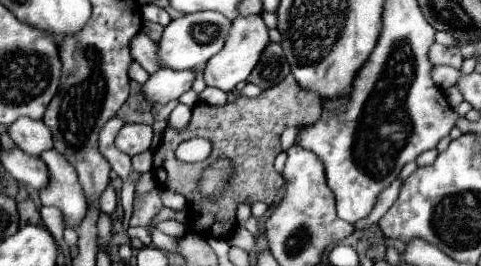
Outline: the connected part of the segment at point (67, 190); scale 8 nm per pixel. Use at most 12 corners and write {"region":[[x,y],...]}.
{"region":[[53,149],[41,203],[61,209],[65,229],[85,219],[87,201],[75,169]]}

